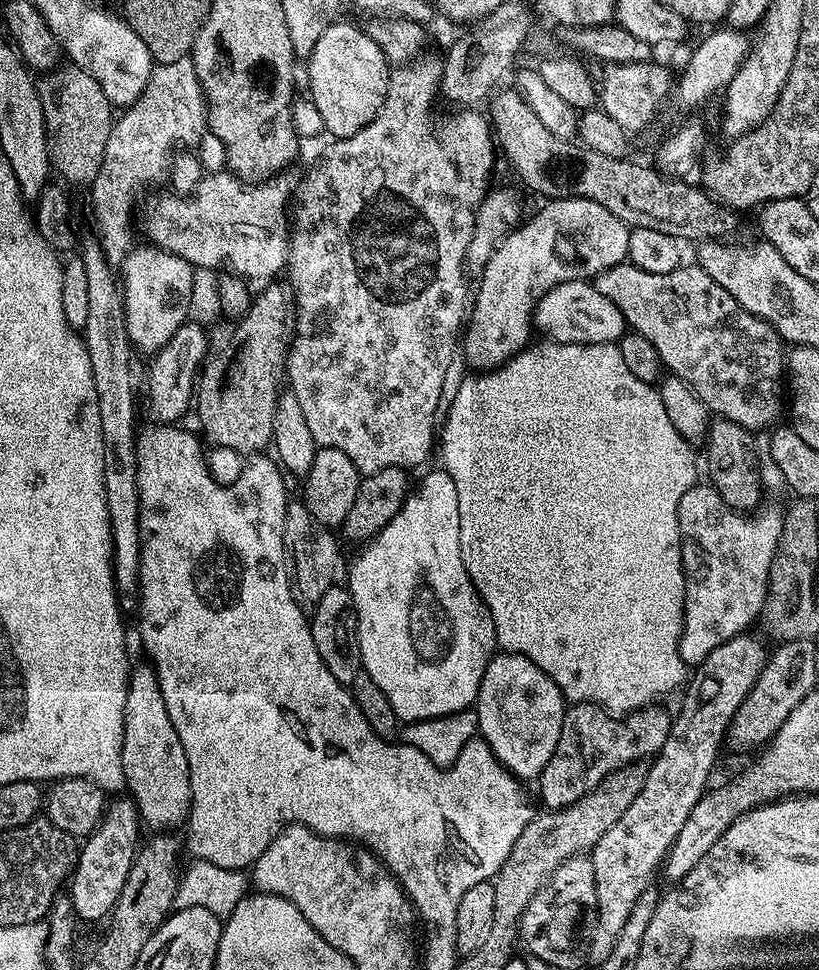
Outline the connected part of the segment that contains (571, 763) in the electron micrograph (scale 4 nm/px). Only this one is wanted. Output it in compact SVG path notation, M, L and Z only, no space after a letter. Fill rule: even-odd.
M573 703L565 711L562 734L558 738L554 758L546 762L538 778L540 796L545 804L543 807L551 810L570 806L578 802L578 798L594 790L598 782L602 782L602 778L606 778L606 774L610 774L616 768L655 757L666 742L672 716L664 712L651 712L632 714L623 720L610 718L599 704ZM648 714L649 716L644 716Z

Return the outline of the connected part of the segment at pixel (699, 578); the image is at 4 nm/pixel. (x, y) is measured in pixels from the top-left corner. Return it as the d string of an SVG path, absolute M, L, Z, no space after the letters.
M698 482L678 502L678 526L680 527L680 557L684 567L684 625L680 635L680 657L685 665L702 663L710 650L718 650L722 642L747 633L752 623L764 611L764 599L768 597L770 562L774 562L776 547L782 536L784 512L765 503L751 514L737 512L721 498L711 483Z

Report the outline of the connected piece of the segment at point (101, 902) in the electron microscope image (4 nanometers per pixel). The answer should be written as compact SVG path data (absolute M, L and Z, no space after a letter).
M130 798L107 801L100 825L79 845L76 867L70 877L70 899L77 921L103 921L111 913L112 907L118 902L118 894L122 894L122 886L126 886L132 859L136 857L138 841L141 839L140 828L142 821L134 801Z

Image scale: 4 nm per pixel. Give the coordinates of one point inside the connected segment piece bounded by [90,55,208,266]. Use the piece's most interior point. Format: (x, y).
(172, 110)

